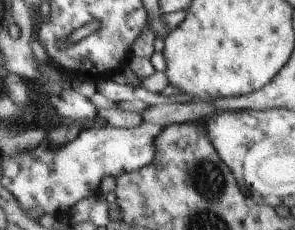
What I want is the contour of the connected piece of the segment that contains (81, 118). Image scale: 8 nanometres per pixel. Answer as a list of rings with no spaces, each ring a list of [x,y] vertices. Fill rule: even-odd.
[[[68,88],[59,94],[47,95],[47,97],[62,120],[80,122],[84,127],[100,123],[99,108],[92,104],[92,100],[88,100],[76,90]]]

